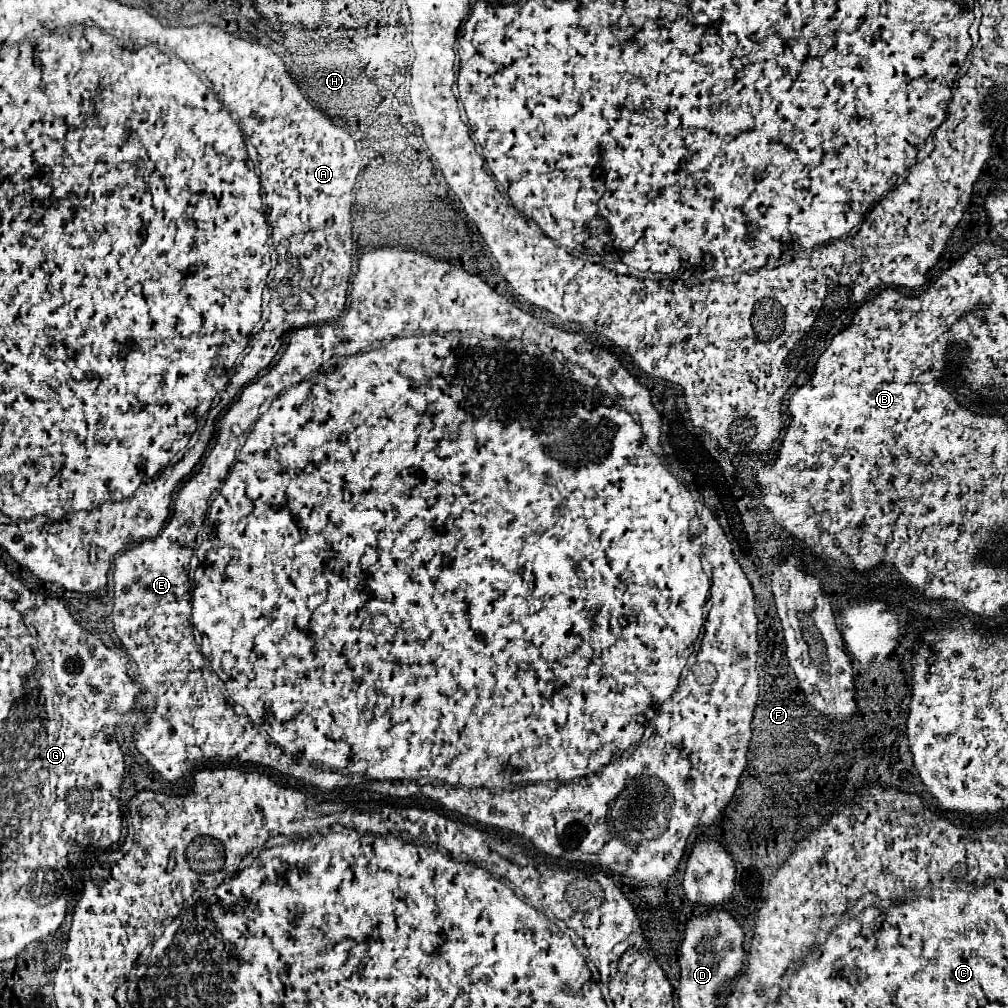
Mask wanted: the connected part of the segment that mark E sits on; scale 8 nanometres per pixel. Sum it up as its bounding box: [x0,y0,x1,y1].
[111,247,759,883]

